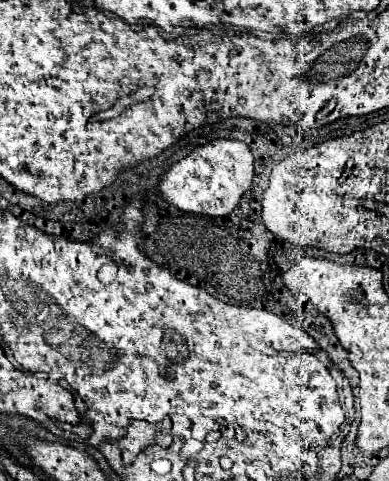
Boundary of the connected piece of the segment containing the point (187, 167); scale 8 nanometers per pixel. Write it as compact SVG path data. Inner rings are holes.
M213 139L207 145L195 147L187 157L175 161L157 185L157 193L165 203L177 209L209 217L229 215L243 193L251 187L253 179L253 153L245 141L239 139Z

